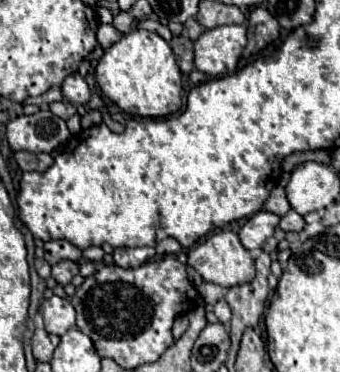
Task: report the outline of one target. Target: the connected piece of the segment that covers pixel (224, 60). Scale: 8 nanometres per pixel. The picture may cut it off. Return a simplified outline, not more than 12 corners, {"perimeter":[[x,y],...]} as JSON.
{"perimeter":[[217,26],[195,40],[195,66],[209,76],[237,70],[245,26]]}

